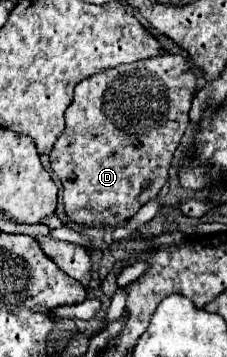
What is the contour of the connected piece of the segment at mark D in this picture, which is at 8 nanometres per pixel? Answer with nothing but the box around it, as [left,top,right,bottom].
[50,52,196,226]

